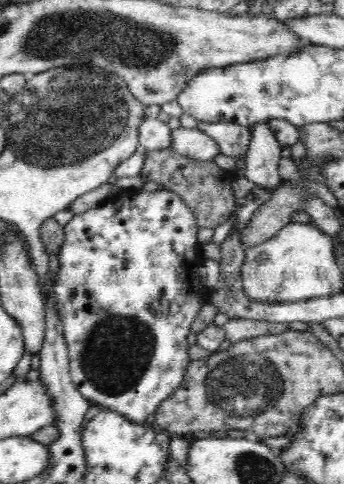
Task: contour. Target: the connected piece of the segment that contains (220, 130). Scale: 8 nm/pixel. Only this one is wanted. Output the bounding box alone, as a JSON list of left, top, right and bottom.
[198,121,251,161]

